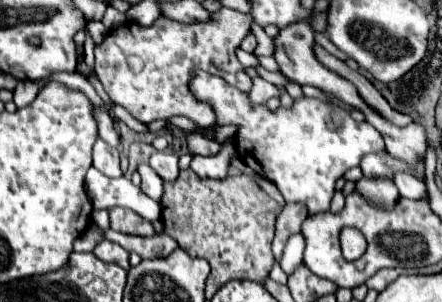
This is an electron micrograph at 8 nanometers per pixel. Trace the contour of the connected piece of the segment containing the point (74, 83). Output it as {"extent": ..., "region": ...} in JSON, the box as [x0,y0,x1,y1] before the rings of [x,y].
{"extent":[50,73,106,107],"region":[[[56,73],[54,77],[50,77],[50,79],[56,79],[56,81],[60,81],[60,83],[66,83],[70,89],[80,89],[80,91],[84,91],[90,101],[95,105],[102,105],[102,107],[106,107],[102,99],[98,96],[98,93],[94,91],[94,87],[84,79],[84,77],[80,77],[78,73]]]}

